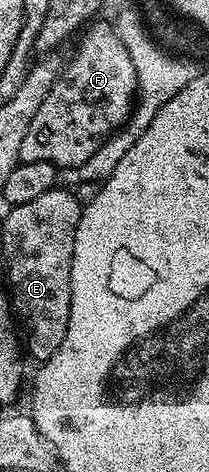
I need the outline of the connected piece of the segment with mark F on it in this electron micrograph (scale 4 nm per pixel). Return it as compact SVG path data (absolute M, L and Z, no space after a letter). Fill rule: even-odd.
M92 23L82 33L83 41L75 57L66 61L59 81L49 90L45 102L41 102L41 110L37 110L33 122L29 122L29 130L25 130L25 142L21 142L20 161L49 162L58 169L76 168L89 162L89 158L101 150L104 142L130 120L139 90L137 70L133 70L133 58L129 58L129 50L125 50L125 42L121 42L116 34L114 23L99 23Z

